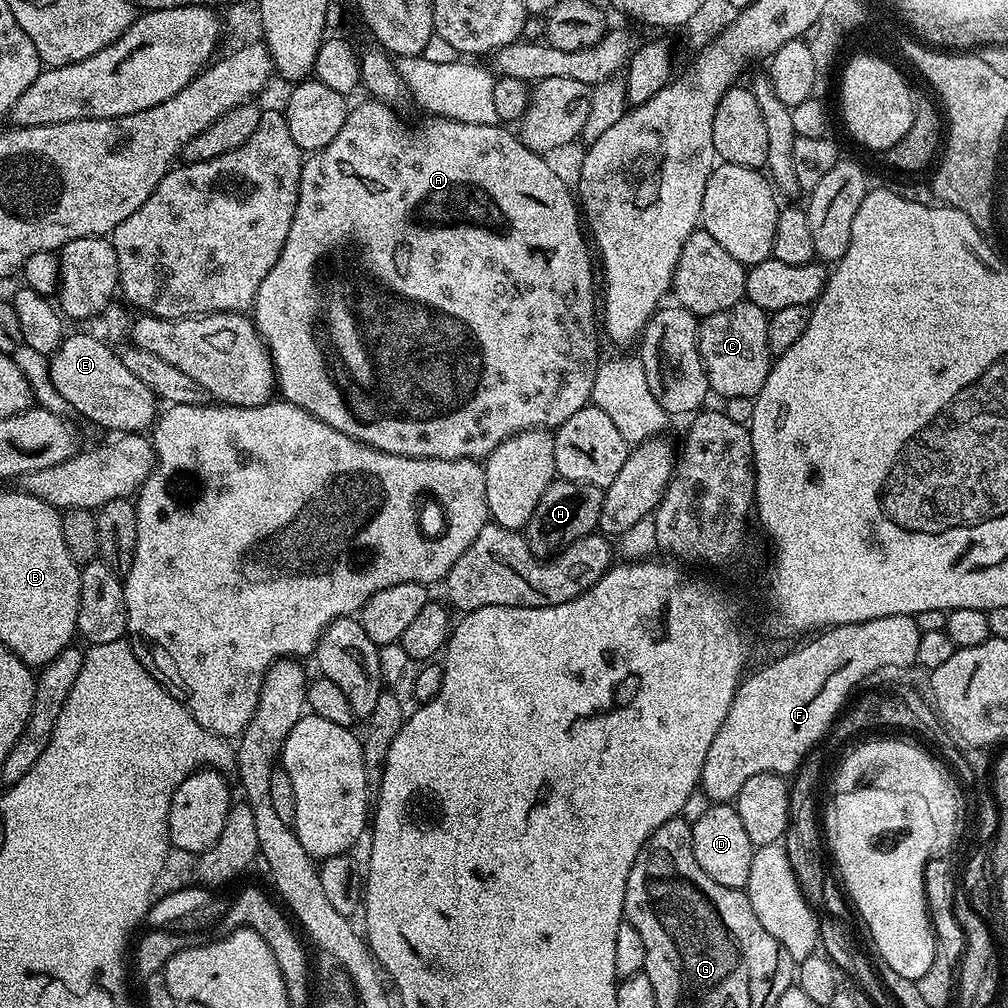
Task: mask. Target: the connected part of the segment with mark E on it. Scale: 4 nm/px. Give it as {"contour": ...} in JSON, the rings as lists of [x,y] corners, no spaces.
{"contour":[[[80,330],[65,335],[48,362],[54,390],[66,398],[69,409],[85,416],[100,428],[109,428],[112,434],[147,433],[155,425],[158,415],[156,395],[126,366],[122,366],[120,353],[111,343],[88,335]]]}

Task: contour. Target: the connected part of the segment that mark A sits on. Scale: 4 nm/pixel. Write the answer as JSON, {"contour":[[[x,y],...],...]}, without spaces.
{"contour":[[[368,98],[368,99],[365,99],[365,101],[366,101],[366,102],[365,102],[365,104],[360,104],[360,105],[358,105],[358,106],[357,106],[357,108],[356,108],[356,105],[355,105],[355,107],[353,107],[353,108],[352,108],[352,109],[351,109],[351,111],[349,111],[349,113],[348,113],[348,117],[347,117],[347,118],[346,118],[346,122],[345,122],[345,123],[344,123],[344,125],[343,125],[343,126],[342,126],[342,130],[338,130],[338,134],[337,134],[337,135],[336,135],[336,137],[335,137],[335,138],[334,138],[334,142],[330,142],[330,143],[329,143],[329,144],[328,144],[328,145],[327,145],[327,146],[325,146],[325,147],[324,147],[324,148],[321,148],[321,149],[320,149],[320,151],[318,151],[318,152],[313,152],[313,153],[311,153],[311,155],[309,155],[309,156],[308,156],[308,157],[307,157],[307,159],[305,159],[305,161],[304,161],[304,169],[303,169],[303,170],[302,170],[302,174],[301,174],[301,175],[300,175],[300,197],[299,197],[299,198],[298,198],[298,202],[297,202],[297,203],[296,203],[296,209],[295,209],[295,210],[294,210],[294,222],[290,222],[290,234],[289,234],[289,235],[288,235],[288,237],[287,237],[287,238],[286,238],[286,246],[282,246],[282,254],[278,254],[278,262],[274,262],[274,266],[273,266],[273,267],[272,267],[272,269],[271,269],[271,270],[270,270],[270,274],[266,274],[266,278],[262,278],[262,286],[258,286],[258,294],[257,294],[257,295],[256,295],[256,301],[254,301],[254,303],[253,303],[253,304],[252,304],[252,307],[251,307],[251,309],[250,309],[250,316],[251,316],[251,319],[252,319],[252,320],[253,320],[253,321],[254,321],[254,323],[255,323],[255,325],[256,325],[256,328],[257,328],[257,329],[258,329],[258,331],[259,331],[259,332],[260,332],[260,337],[261,337],[261,338],[263,338],[263,339],[264,339],[264,342],[265,342],[265,344],[267,344],[267,345],[268,345],[268,350],[269,350],[269,352],[271,352],[271,353],[272,353],[272,365],[273,365],[273,366],[274,366],[274,367],[275,367],[275,368],[276,368],[276,387],[277,387],[277,389],[278,389],[278,392],[279,392],[279,395],[280,395],[280,396],[281,396],[281,397],[283,397],[283,399],[285,399],[285,400],[289,400],[289,402],[290,402],[290,403],[291,403],[291,404],[293,404],[293,405],[294,405],[294,406],[298,406],[298,407],[299,407],[299,408],[305,408],[305,410],[307,410],[307,411],[308,411],[308,412],[309,412],[309,413],[310,413],[310,414],[314,414],[314,418],[318,418],[318,419],[319,419],[319,420],[321,420],[321,421],[322,421],[322,422],[326,422],[326,426],[334,426],[334,430],[338,430],[338,431],[339,431],[339,432],[341,432],[341,433],[342,433],[342,434],[346,434],[346,435],[347,435],[347,436],[349,436],[349,437],[350,437],[350,438],[354,438],[354,439],[355,439],[355,440],[361,440],[361,441],[362,441],[362,442],[363,442],[363,444],[368,444],[368,445],[370,445],[370,446],[371,446],[371,447],[372,447],[372,448],[377,448],[377,449],[378,449],[378,450],[382,450],[382,451],[383,451],[383,452],[389,452],[389,453],[390,453],[390,454],[398,454],[398,455],[399,455],[399,456],[409,456],[409,457],[410,457],[410,458],[442,458],[442,459],[443,459],[443,460],[478,460],[478,461],[483,461],[483,460],[484,460],[484,459],[485,459],[485,458],[487,458],[487,456],[488,456],[488,455],[489,455],[489,454],[491,454],[491,452],[492,452],[492,451],[493,451],[493,450],[494,450],[494,449],[496,449],[496,448],[497,448],[497,446],[498,446],[498,445],[500,445],[500,444],[501,444],[501,442],[502,442],[502,441],[504,441],[504,440],[505,440],[505,439],[506,439],[506,438],[510,438],[510,437],[511,437],[511,436],[513,436],[513,435],[514,435],[514,433],[516,433],[516,432],[526,432],[526,431],[529,431],[529,430],[555,430],[555,429],[557,429],[557,428],[559,428],[559,427],[560,427],[560,424],[561,424],[561,423],[562,423],[562,422],[566,422],[566,418],[570,418],[570,414],[578,414],[578,410],[582,410],[582,409],[583,409],[583,408],[587,408],[587,407],[589,407],[589,404],[590,404],[590,401],[591,401],[591,399],[592,399],[592,387],[593,387],[593,386],[594,386],[594,378],[595,378],[595,377],[596,377],[596,369],[597,369],[597,368],[599,368],[599,367],[600,367],[600,365],[601,365],[601,363],[602,363],[602,355],[601,355],[601,356],[600,356],[600,344],[599,344],[599,342],[598,342],[598,341],[596,341],[596,328],[597,328],[597,332],[598,332],[598,284],[597,284],[597,281],[596,281],[596,284],[595,284],[595,282],[594,282],[594,281],[592,281],[592,260],[593,260],[593,264],[594,264],[594,256],[593,256],[593,253],[592,253],[592,252],[591,252],[591,251],[590,251],[590,248],[589,248],[589,252],[590,252],[590,253],[588,253],[588,248],[587,248],[587,246],[586,246],[586,245],[584,245],[584,236],[585,236],[585,240],[586,240],[586,232],[585,232],[585,229],[584,229],[584,228],[583,228],[583,227],[582,227],[582,212],[581,212],[581,209],[580,209],[580,208],[579,208],[579,207],[578,207],[578,200],[577,200],[577,197],[576,197],[576,196],[575,196],[575,195],[574,195],[574,192],[573,192],[573,189],[572,189],[572,192],[571,192],[571,190],[570,190],[570,189],[568,189],[568,188],[567,188],[567,186],[566,186],[566,185],[564,185],[564,180],[563,180],[563,178],[562,178],[562,177],[560,177],[560,176],[559,176],[559,174],[558,174],[558,173],[556,173],[556,172],[555,172],[555,170],[554,170],[554,169],[552,169],[552,168],[551,168],[551,166],[550,166],[550,165],[548,165],[548,164],[547,164],[547,162],[546,162],[546,161],[544,161],[544,160],[547,160],[547,159],[545,159],[545,157],[544,157],[544,156],[543,156],[543,155],[541,155],[541,153],[538,153],[538,152],[535,152],[535,151],[534,151],[534,150],[530,150],[530,149],[529,149],[529,148],[528,148],[528,147],[526,147],[526,146],[525,146],[525,144],[524,144],[524,143],[523,143],[523,142],[522,142],[522,141],[520,141],[520,138],[519,138],[519,135],[517,135],[517,133],[516,133],[516,132],[515,132],[515,131],[512,131],[512,130],[509,130],[509,129],[508,129],[508,128],[507,128],[507,127],[504,127],[504,126],[501,126],[501,125],[500,125],[500,124],[471,124],[471,123],[470,123],[470,122],[458,122],[458,121],[457,121],[457,120],[448,120],[448,119],[447,119],[447,118],[445,118],[445,116],[438,116],[438,117],[435,117],[435,118],[428,118],[428,121],[426,121],[426,122],[425,122],[425,124],[424,124],[424,129],[422,129],[422,130],[421,130],[421,132],[415,132],[415,130],[414,130],[414,129],[412,129],[412,128],[411,128],[411,126],[410,126],[410,125],[408,125],[408,124],[403,124],[403,122],[402,122],[402,121],[400,121],[400,120],[399,120],[399,118],[398,118],[398,117],[396,117],[396,116],[395,116],[395,114],[394,114],[394,113],[392,113],[392,108],[393,108],[393,105],[392,105],[392,104],[391,104],[391,103],[388,103],[388,102],[385,102],[385,101],[382,101],[382,100],[378,100],[378,99],[375,99],[375,98]]]}

